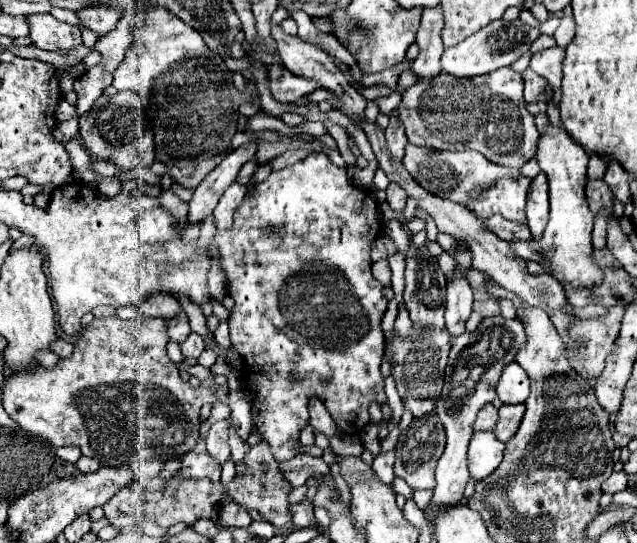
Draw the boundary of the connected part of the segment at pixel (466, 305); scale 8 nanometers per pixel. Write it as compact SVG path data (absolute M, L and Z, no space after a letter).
M454 272L446 290L446 330L450 338L466 332L466 320L472 312L472 290L466 276Z

